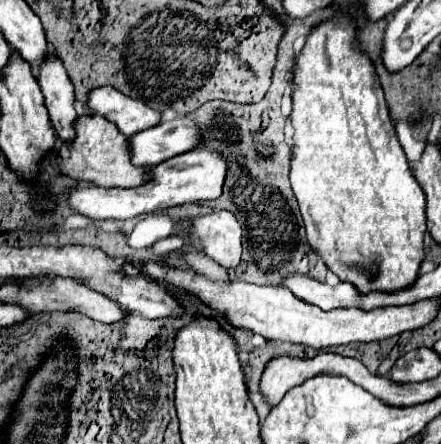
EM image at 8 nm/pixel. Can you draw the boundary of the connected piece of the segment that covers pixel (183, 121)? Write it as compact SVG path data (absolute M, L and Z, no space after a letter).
M186 116L136 132L128 138L128 152L134 166L152 168L172 156L198 146L198 126Z

